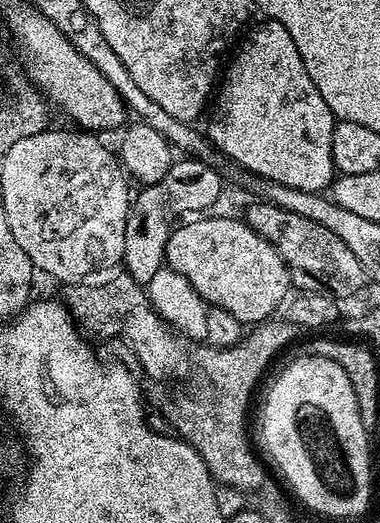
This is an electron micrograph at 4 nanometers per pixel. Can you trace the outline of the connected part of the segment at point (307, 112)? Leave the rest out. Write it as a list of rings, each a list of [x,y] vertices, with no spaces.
[[[265,18],[263,22],[249,33],[248,40],[241,45],[236,64],[228,71],[224,88],[223,83],[219,88],[220,100],[216,103],[216,116],[206,130],[207,138],[216,151],[229,155],[238,166],[261,175],[261,180],[290,189],[327,192],[337,174],[332,142],[338,120],[330,105],[322,101],[322,93],[318,93],[314,81],[310,81],[310,73],[306,73],[306,65],[302,65],[302,53],[298,53],[298,45],[294,45],[290,33],[286,33],[278,21]]]

